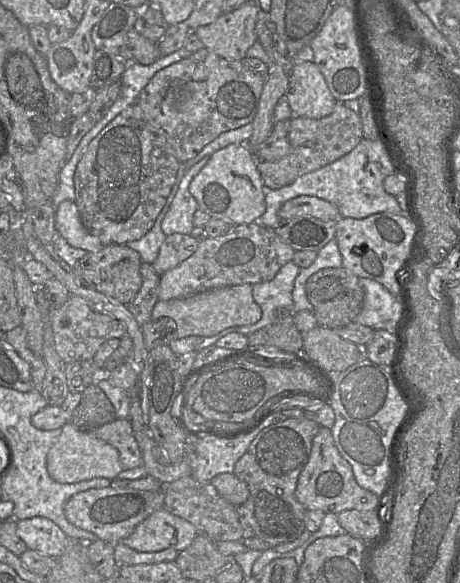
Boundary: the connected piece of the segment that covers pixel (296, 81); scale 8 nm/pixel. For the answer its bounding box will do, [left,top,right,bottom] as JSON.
[285,61,337,119]

